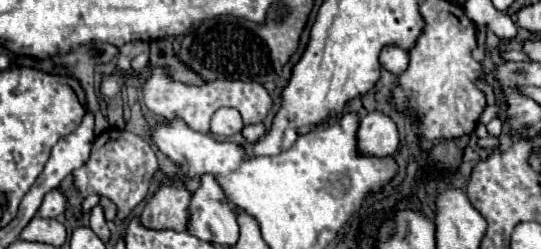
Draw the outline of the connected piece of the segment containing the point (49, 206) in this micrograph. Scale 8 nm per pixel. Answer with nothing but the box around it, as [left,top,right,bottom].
[38,189,68,217]

